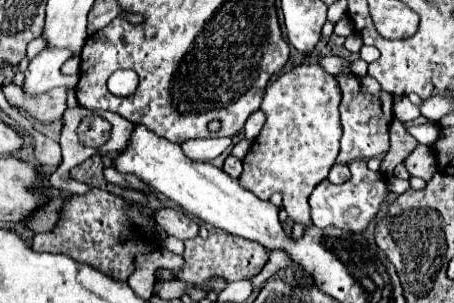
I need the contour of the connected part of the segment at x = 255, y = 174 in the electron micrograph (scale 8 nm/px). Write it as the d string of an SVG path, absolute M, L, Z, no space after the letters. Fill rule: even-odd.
M301 64L269 82L261 110L267 120L263 130L253 140L247 156L243 158L243 174L239 184L251 190L261 200L271 194L283 194L283 208L289 218L311 226L309 194L323 182L339 154L341 122L339 122L341 88L337 80L327 74L319 64Z

